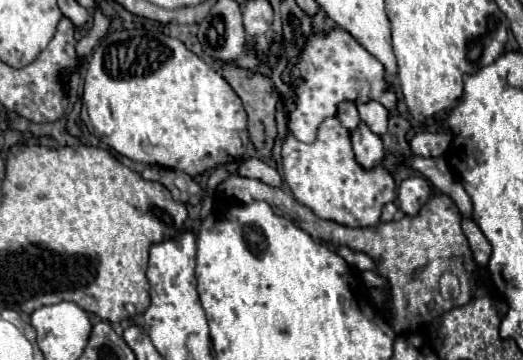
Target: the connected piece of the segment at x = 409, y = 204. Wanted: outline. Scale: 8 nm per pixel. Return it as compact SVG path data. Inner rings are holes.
M411 176L399 184L399 208L407 216L417 216L421 206L429 200L431 186L423 176Z

